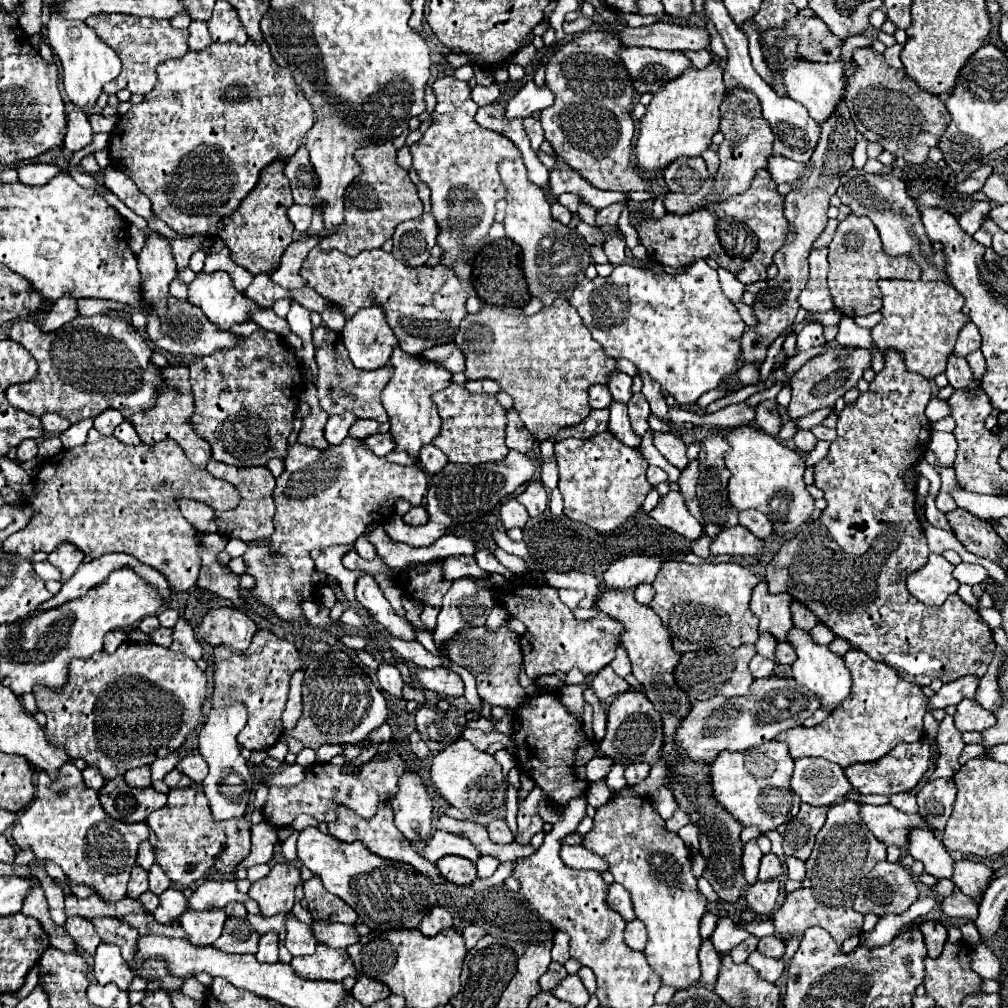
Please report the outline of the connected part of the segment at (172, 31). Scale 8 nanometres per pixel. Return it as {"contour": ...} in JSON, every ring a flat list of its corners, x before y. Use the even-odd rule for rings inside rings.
{"contour":[[100,14,90,16,86,24,104,40,122,60,122,72,116,80,108,82,104,92,116,94,128,88,132,94,146,94,156,84,156,66,168,58,180,58,188,52,188,30,176,30,168,20,138,18,130,14]]}

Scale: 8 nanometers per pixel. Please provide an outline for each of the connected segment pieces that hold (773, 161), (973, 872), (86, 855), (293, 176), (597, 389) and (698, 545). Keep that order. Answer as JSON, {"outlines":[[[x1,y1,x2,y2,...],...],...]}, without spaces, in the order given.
{"outlines":[[[770,156,766,168,768,168,772,180,776,184,780,184,780,182,794,182,798,176,802,176,806,166,790,160,790,158,784,158,784,156]],[[960,860,954,866,954,884,966,896,970,896,976,904,982,902,982,894,986,892,992,876,994,872,986,864,980,864,980,862]],[[66,764,58,774,58,780,50,780,46,772,38,774,38,792,24,814,12,826,12,838,18,848,30,848,36,854,36,862,56,862,68,880,76,884,92,886,102,898,116,902,126,896,126,884,130,870,136,864,138,844,150,836,146,822,124,824,104,812,98,800,98,792,86,788,82,772,74,764]],[[300,146,296,154,286,160,284,174,290,180,294,202,310,206,310,192,314,192,314,184,318,184,318,180,314,180,314,168,310,168,306,146]],[[594,384,590,388,590,406,592,408,608,408,610,402,612,402,612,396,606,384]],[[702,534,698,540,694,540,692,542,692,552,696,554,696,556,700,556,700,558,708,558,710,556,710,538,706,536,706,534]]]}

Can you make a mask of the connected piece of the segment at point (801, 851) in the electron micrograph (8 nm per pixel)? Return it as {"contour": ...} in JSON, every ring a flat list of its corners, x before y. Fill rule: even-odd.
{"contour":[[802,804,798,816,778,828,778,832,784,838,786,856,796,856,798,860,804,860,804,862,810,858,816,834,826,822,826,810,828,808]]}

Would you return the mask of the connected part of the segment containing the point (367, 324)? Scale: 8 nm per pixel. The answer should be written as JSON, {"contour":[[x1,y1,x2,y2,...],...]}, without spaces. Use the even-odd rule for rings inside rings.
{"contour":[[378,306,358,310,354,318,346,322,342,342,358,370,378,370,386,366,392,350,398,346,398,340,390,332]]}

